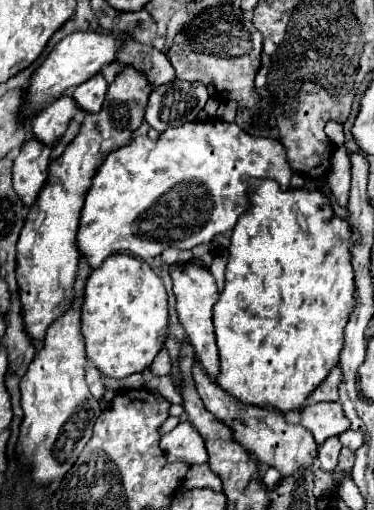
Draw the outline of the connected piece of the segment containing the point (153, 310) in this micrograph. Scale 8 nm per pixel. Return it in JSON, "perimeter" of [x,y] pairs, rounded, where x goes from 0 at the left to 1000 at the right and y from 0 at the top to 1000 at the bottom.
{"perimeter":[[[297,498],[243,533],[227,561],[217,651],[238,710],[249,710],[275,737],[318,745],[398,722],[441,678],[447,639],[447,573],[398,518],[350,498]]]}

